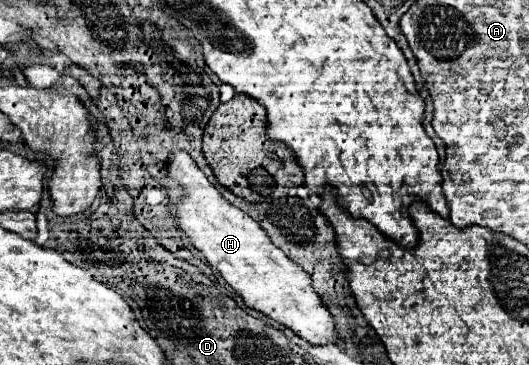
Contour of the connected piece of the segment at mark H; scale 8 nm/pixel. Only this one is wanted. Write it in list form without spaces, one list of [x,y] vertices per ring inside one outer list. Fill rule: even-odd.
[[[177,150],[171,154],[167,160],[167,176],[175,178],[185,190],[185,198],[177,204],[181,230],[189,236],[193,246],[203,252],[207,262],[219,270],[223,280],[243,298],[247,308],[291,328],[299,338],[313,346],[337,342],[335,322],[319,294],[313,290],[309,274],[289,260],[249,214],[229,204],[187,152]]]

